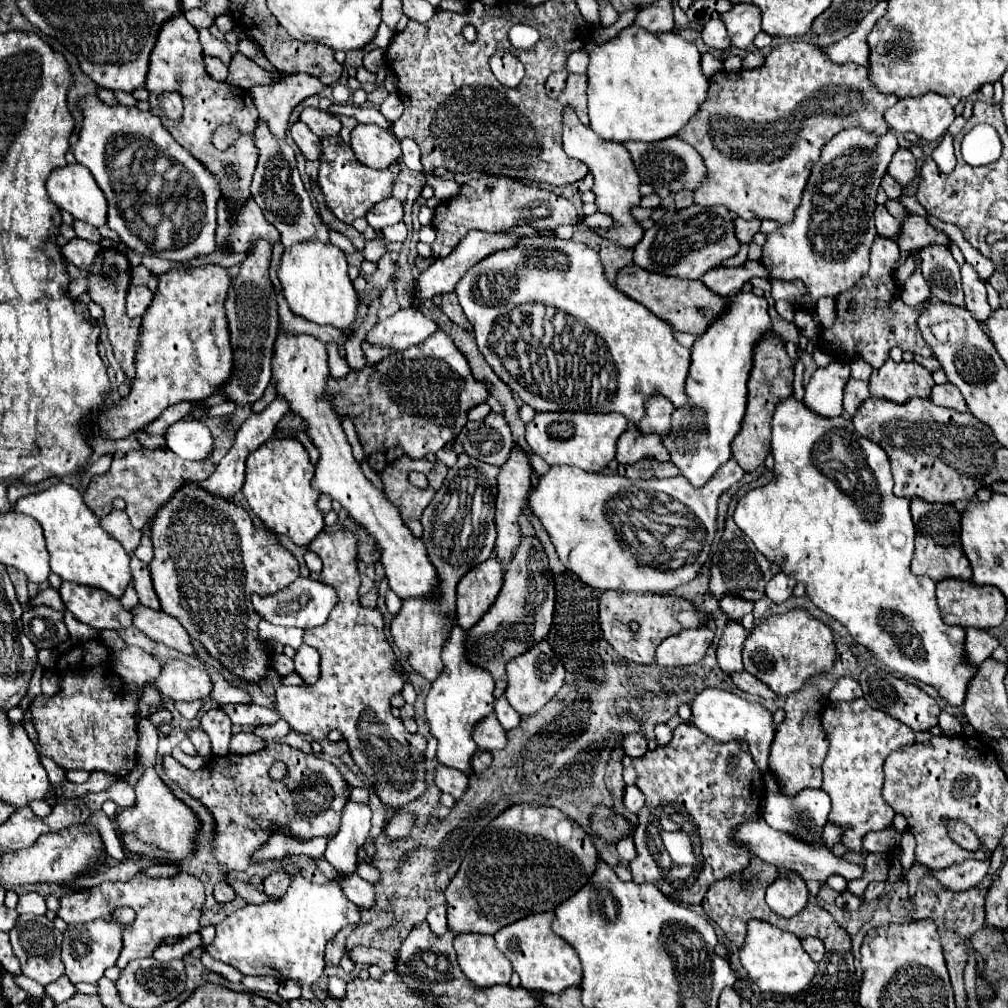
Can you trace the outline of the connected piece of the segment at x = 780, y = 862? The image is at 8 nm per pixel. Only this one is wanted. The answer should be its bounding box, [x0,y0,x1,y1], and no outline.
[733,819,865,895]

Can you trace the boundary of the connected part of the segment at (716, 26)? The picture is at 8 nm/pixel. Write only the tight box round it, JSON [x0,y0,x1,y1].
[703,19,731,49]

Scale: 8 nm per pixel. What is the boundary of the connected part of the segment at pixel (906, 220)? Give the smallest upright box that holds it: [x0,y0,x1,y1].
[895,213,949,268]

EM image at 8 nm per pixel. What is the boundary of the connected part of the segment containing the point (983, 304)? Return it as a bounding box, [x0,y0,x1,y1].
[961,265,991,321]

